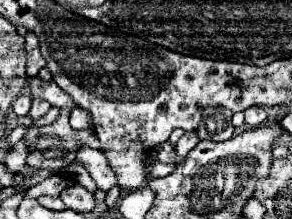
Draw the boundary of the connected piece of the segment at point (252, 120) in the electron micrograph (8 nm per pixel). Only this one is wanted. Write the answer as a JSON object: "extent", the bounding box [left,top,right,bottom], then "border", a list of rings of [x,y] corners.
{"extent":[245,108,267,126],"border":[[[247,108],[245,110],[245,124],[247,126],[259,126],[259,124],[263,124],[267,120],[267,114],[265,114],[265,110],[263,108]]]}

